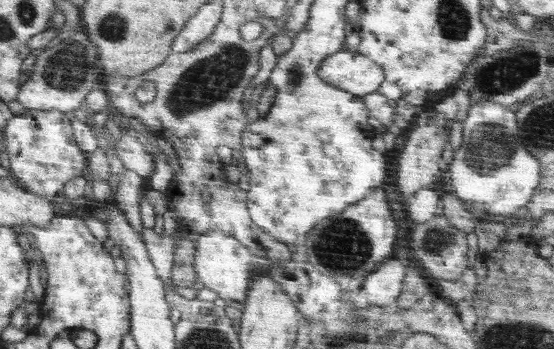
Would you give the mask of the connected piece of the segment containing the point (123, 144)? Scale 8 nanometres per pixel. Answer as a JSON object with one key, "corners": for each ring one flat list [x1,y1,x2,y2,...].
{"corners":[[124,133,113,148,113,151,122,161,125,169,134,171,142,178,152,176,155,167,155,156,146,152,142,143,138,142,133,136]]}

